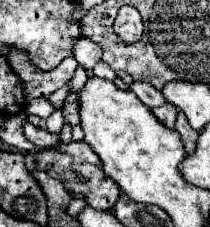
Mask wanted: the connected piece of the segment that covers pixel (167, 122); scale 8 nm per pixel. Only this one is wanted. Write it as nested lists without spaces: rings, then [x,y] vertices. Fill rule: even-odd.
[[[164,104],[164,106],[160,106],[160,108],[154,108],[152,110],[154,112],[154,116],[164,124],[164,126],[168,126],[168,128],[174,128],[174,122],[176,122],[176,112],[178,112],[178,108],[174,108],[172,104]]]

